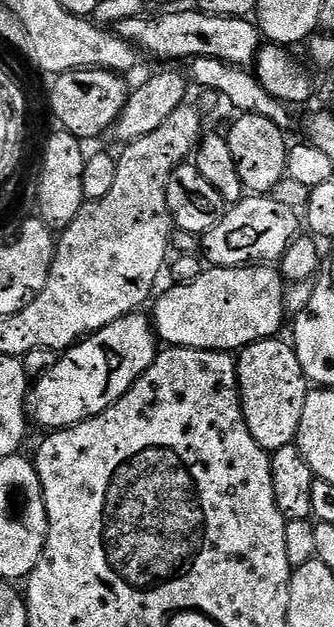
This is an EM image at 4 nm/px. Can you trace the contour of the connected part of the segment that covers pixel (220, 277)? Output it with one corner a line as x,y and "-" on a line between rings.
270,264
206,268
200,276
196,276
196,280
174,284
171,287
171,290
164,291
159,298
157,295
152,302
152,325
155,335
163,343
166,341
167,347
191,346
197,350
238,352
243,346
251,346
262,338
275,337
282,326
282,317
287,317
288,314
284,297
284,279

